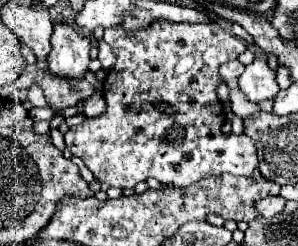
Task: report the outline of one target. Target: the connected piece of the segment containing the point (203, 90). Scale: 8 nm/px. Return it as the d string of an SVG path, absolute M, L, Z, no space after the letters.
M158 18L156 22L150 22L150 26L146 26L144 30L136 30L136 34L124 34L124 30L116 30L116 28L108 28L104 32L104 40L114 48L116 54L116 64L108 70L108 76L104 80L104 98L106 98L106 112L96 116L96 118L86 118L82 124L72 126L66 132L66 148L78 156L94 174L94 178L100 184L106 186L116 186L116 188L134 188L138 182L148 180L148 178L156 178L162 184L174 184L174 186L190 186L194 182L198 182L200 178L208 176L208 174L238 174L238 176L250 176L252 170L258 166L258 158L256 158L256 148L254 142L248 136L224 136L222 134L222 124L226 120L226 112L222 102L216 96L216 86L220 84L220 76L218 76L218 66L226 60L236 60L238 54L242 54L246 50L246 42L232 36L230 30L222 28L216 22L204 22L204 24L188 24L188 22L168 22L164 18Z

